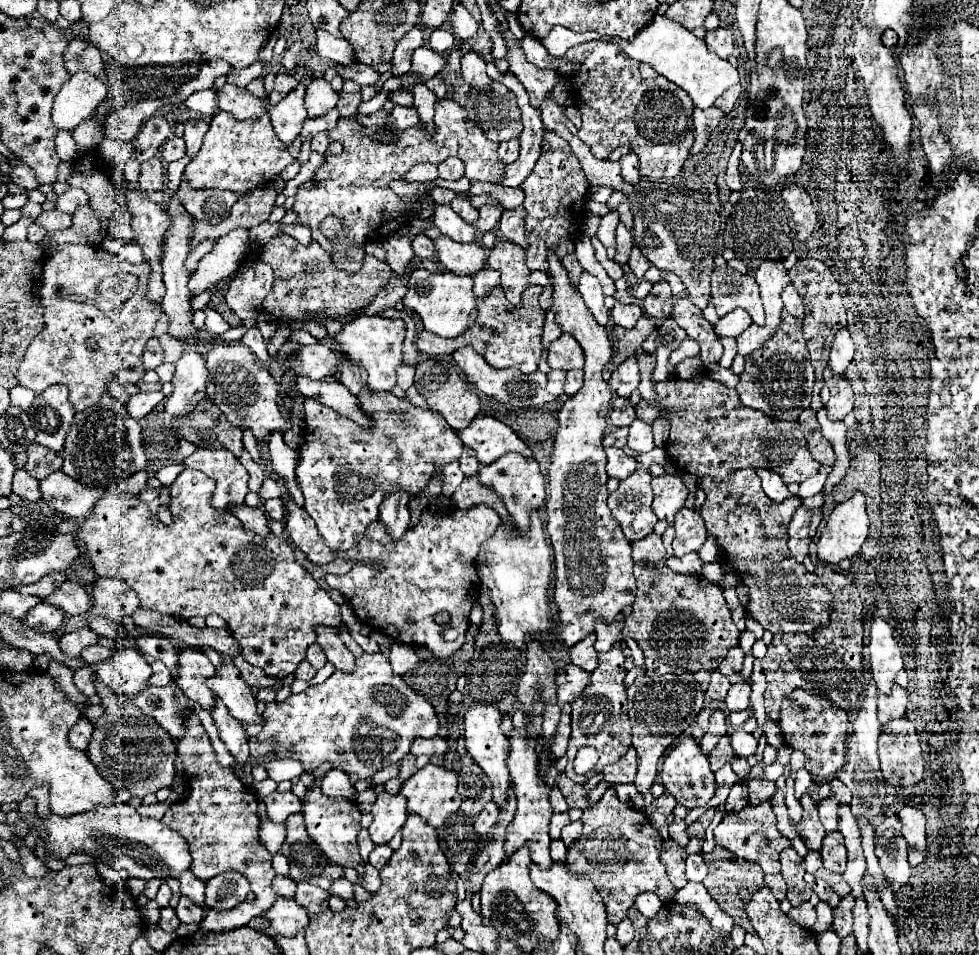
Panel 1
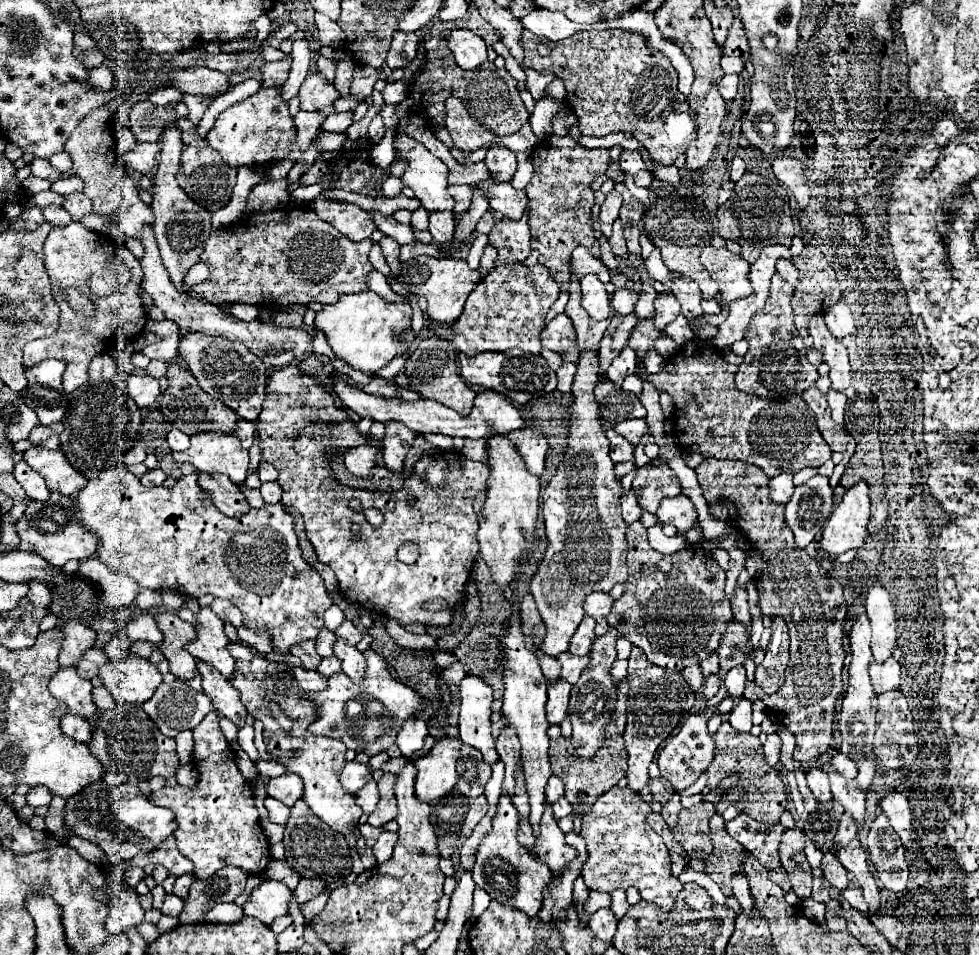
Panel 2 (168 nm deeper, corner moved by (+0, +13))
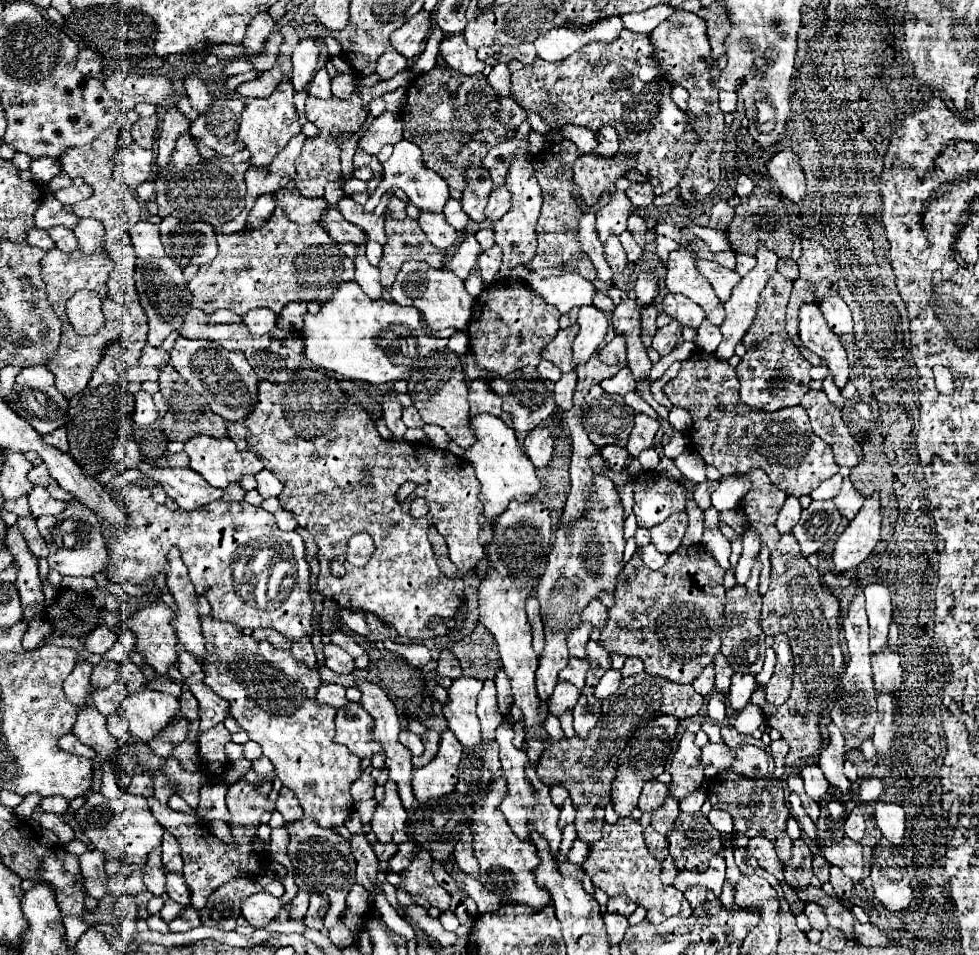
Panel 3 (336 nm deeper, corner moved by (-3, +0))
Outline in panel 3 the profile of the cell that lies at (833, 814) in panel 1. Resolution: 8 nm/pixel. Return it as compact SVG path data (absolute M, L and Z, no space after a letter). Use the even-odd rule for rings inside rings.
M805 766L801 770L801 778L805 782L805 792L811 800L819 802L821 798L827 796L827 788L829 788L829 782L825 780L823 772L819 766Z

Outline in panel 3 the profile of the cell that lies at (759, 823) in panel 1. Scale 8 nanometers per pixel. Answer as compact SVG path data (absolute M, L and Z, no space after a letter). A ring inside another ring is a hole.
M763 836L749 838L747 850L757 858L761 868L771 872L777 880L783 880L783 862L777 858L775 848L771 846L771 842L767 842L767 838L763 838Z

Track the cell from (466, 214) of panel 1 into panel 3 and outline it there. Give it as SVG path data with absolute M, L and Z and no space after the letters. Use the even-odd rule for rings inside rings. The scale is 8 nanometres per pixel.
M453 198L447 202L443 214L445 214L447 222L449 222L455 230L463 230L463 228L469 224L469 220L471 220L471 218L463 212L461 202L459 202L459 200L453 200Z

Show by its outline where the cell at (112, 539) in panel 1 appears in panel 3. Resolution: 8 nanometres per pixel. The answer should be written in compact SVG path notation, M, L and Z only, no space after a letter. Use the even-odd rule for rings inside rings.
M129 484L123 488L125 510L129 524L125 530L109 528L109 560L115 564L115 572L107 578L111 584L151 584L159 572L167 572L167 552L175 546L189 570L189 578L199 596L205 596L213 606L213 618L227 620L241 630L245 628L273 628L281 632L287 640L309 638L315 632L315 604L311 600L309 588L309 564L305 560L305 544L297 530L283 532L271 518L257 506L247 502L214 502L214 512L208 512L208 504L199 510L171 510L165 504L153 502L149 488L139 484Z

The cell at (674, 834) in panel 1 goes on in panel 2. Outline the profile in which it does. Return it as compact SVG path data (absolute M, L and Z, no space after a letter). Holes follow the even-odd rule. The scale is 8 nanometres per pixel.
M674 793L674 795L668 799L668 803L662 807L662 811L660 811L660 813L662 813L662 817L664 817L664 821L668 823L668 827L674 827L674 825L676 825L680 809L682 809L680 795L678 795L678 793Z

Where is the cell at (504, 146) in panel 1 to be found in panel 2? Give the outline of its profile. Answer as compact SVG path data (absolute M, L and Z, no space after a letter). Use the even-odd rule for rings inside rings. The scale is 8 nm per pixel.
M492 147L492 149L488 149L484 161L488 165L490 175L498 183L512 181L514 173L516 173L516 153L514 151L504 149L504 147Z

